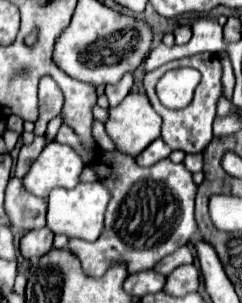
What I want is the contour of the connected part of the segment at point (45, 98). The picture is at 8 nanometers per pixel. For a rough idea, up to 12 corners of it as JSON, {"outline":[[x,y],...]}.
{"outline":[[50,76],[40,80],[40,120],[34,136],[44,136],[48,120],[64,104]]}

